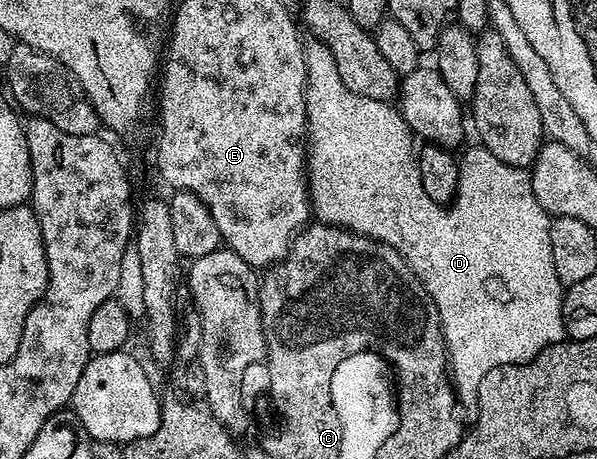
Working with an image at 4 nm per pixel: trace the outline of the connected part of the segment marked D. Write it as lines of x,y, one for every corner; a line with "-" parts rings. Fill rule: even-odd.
311,39
303,46
305,55
305,71
307,72
307,90
305,91
305,107
307,108
307,136
305,138
305,173
309,178
309,189
313,194
313,205
324,222
337,225
341,229
350,229
363,237
371,237
375,241
393,247
407,261
411,270
419,276
419,282
426,289
428,298
439,312
439,322
443,328
443,342
447,345
447,364
451,374
451,384
455,386
455,395
459,398
464,410
476,408
475,400
481,387
481,379
493,371
493,367
502,365
520,365
523,361
531,361
546,345
557,345
564,340
563,328
563,294
565,286
557,279
557,271
553,271
553,251
549,247
549,227
552,218
537,203
537,195
533,195
531,174
527,169
518,169
509,163
501,163
497,155
493,155
482,144
475,143
472,149
464,148
459,163
459,190
450,207
438,205
429,195
425,195
425,187
421,187
421,171
417,160
416,146
411,146
413,134
405,123
403,114
394,104
377,99
369,99
365,95
357,95
357,91
349,91
345,83
341,83
341,75
337,75
337,63
333,63
333,55
323,42

